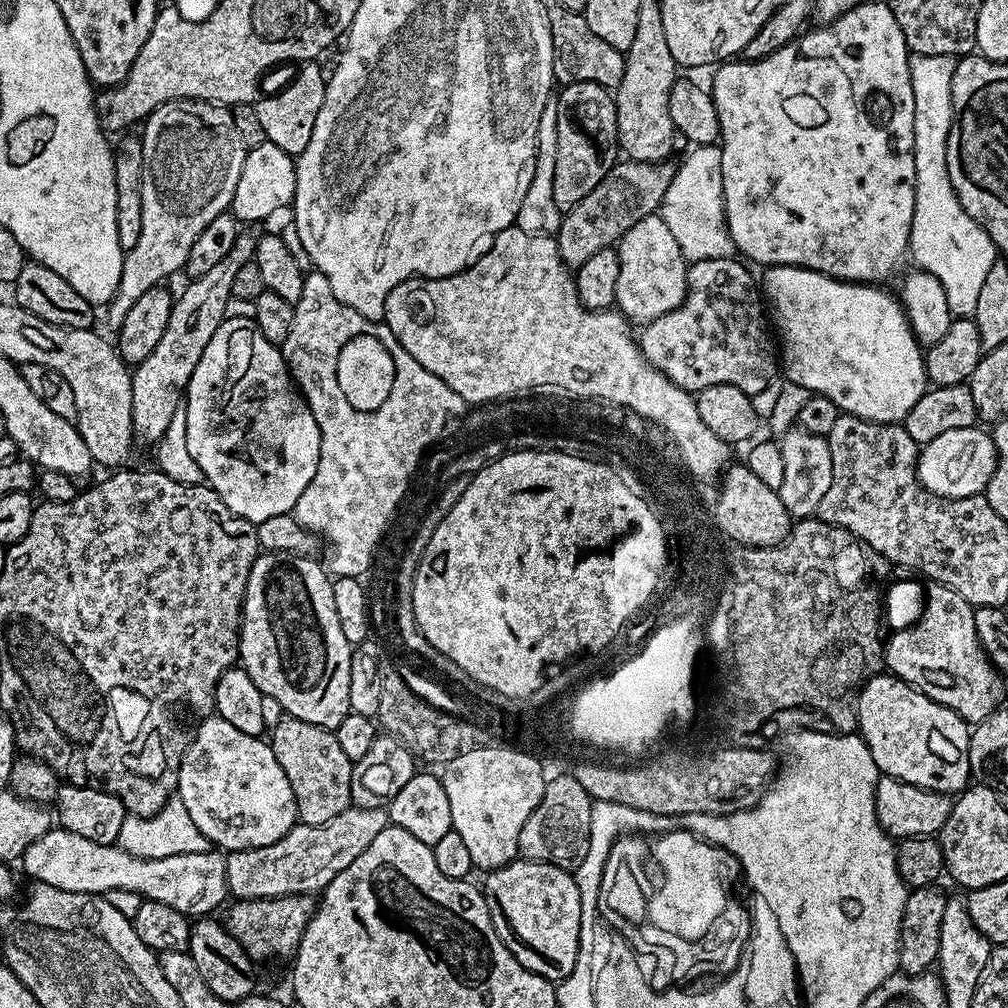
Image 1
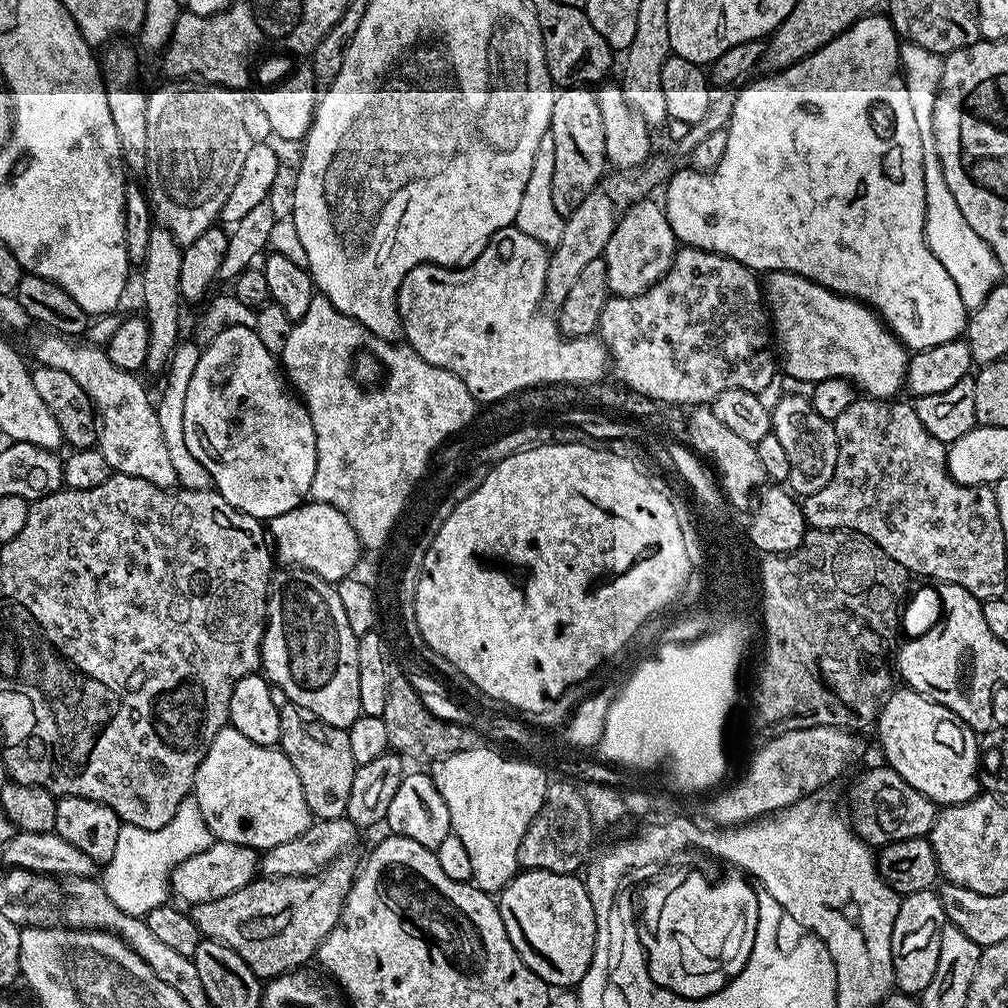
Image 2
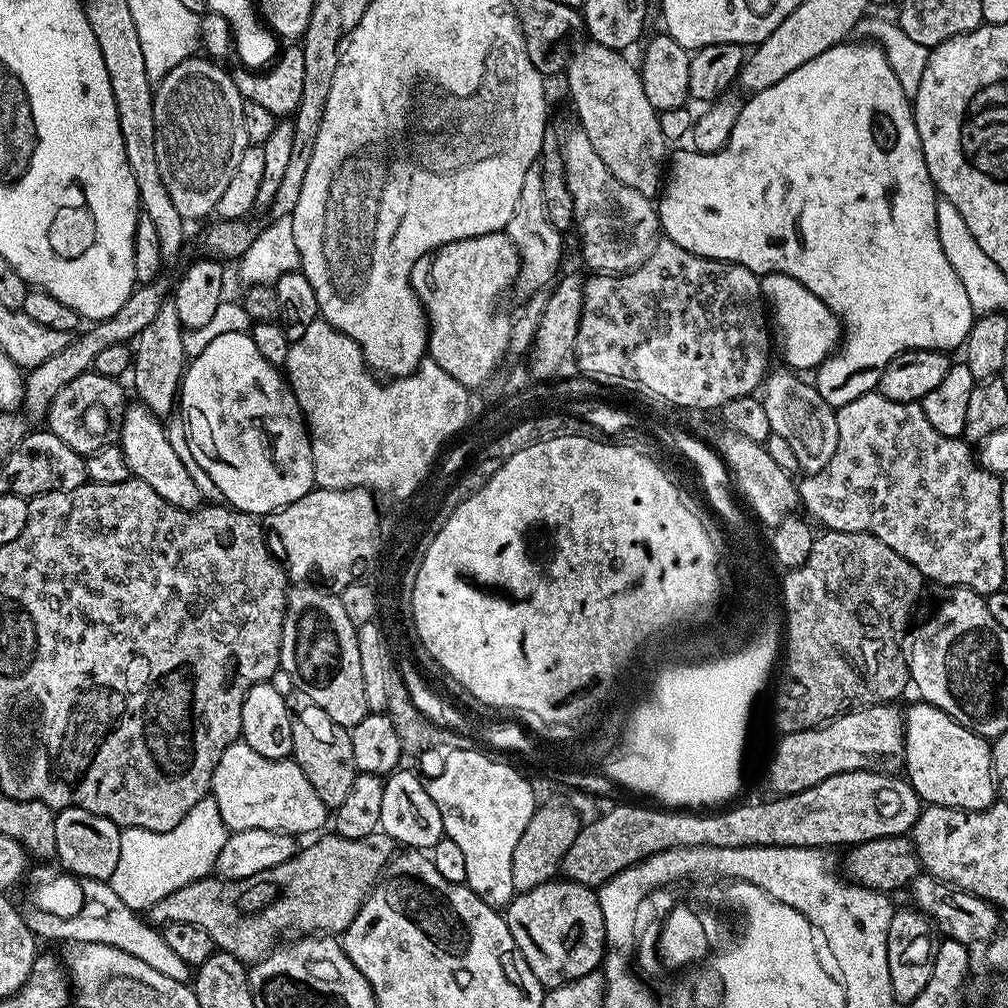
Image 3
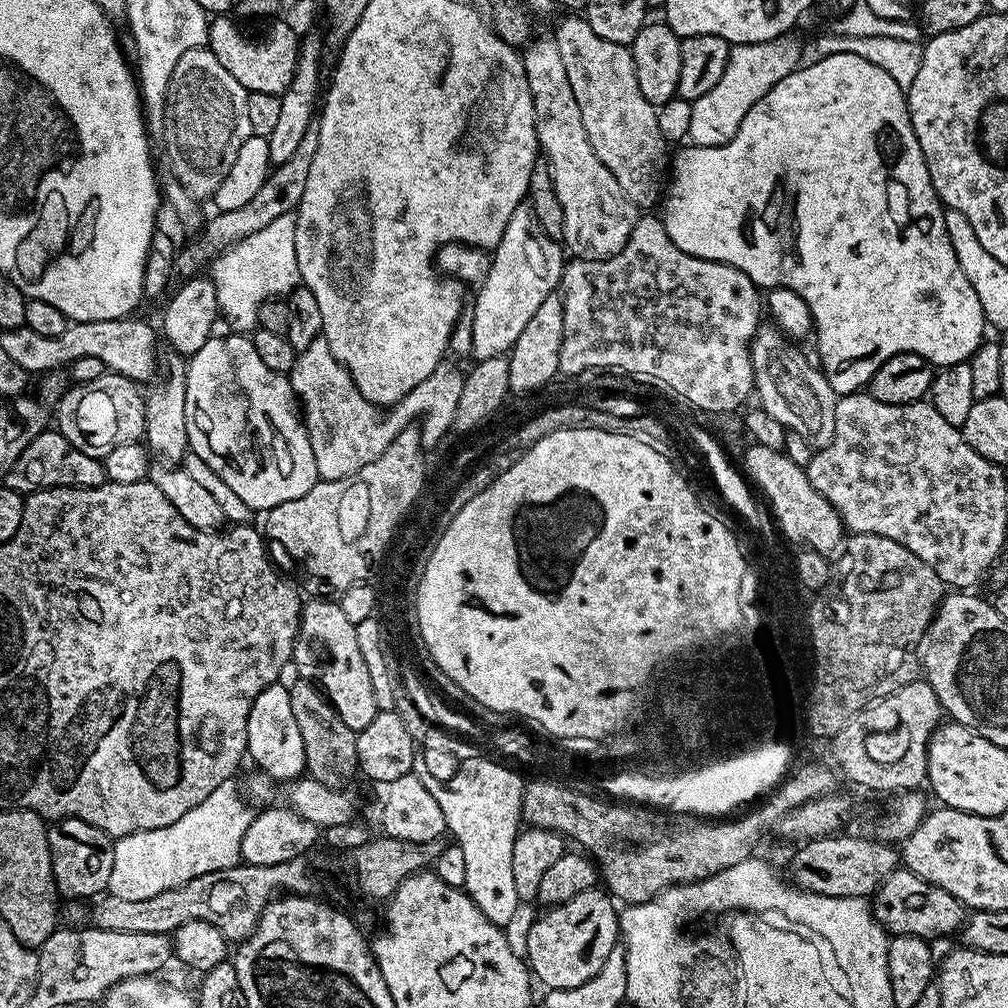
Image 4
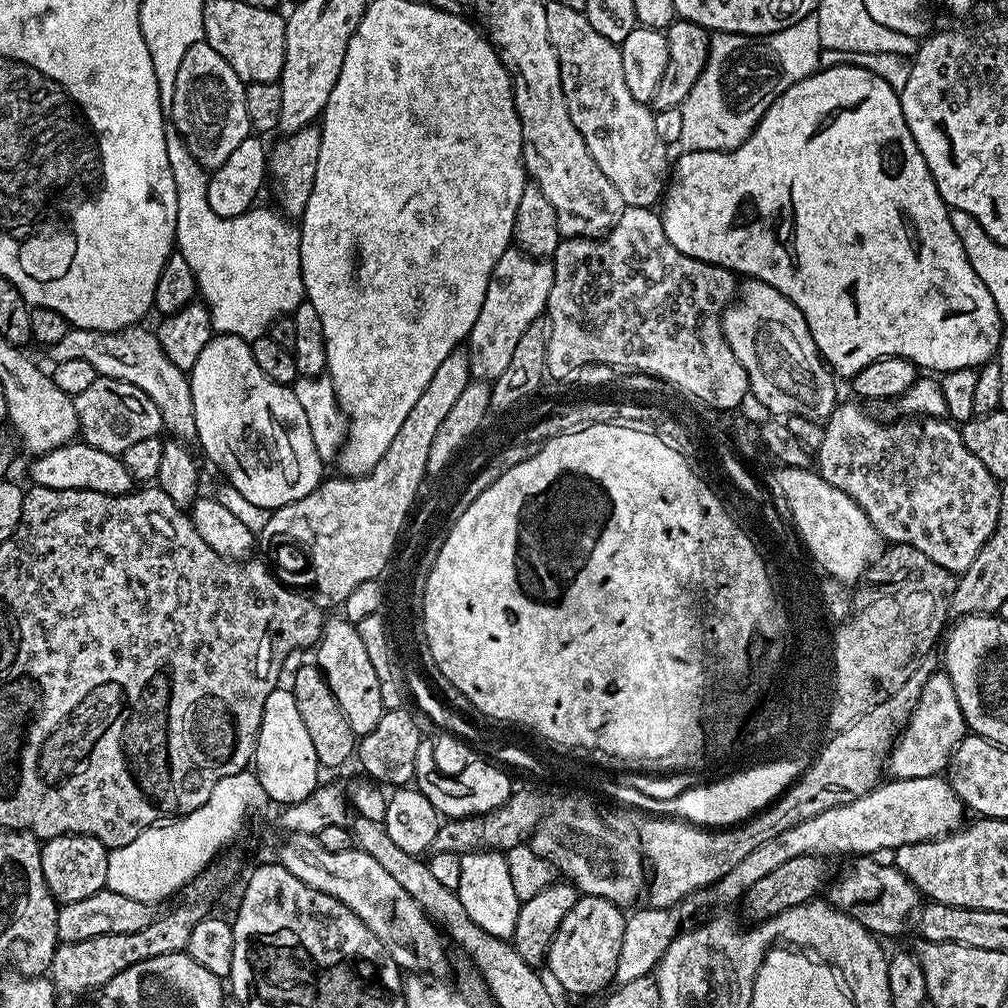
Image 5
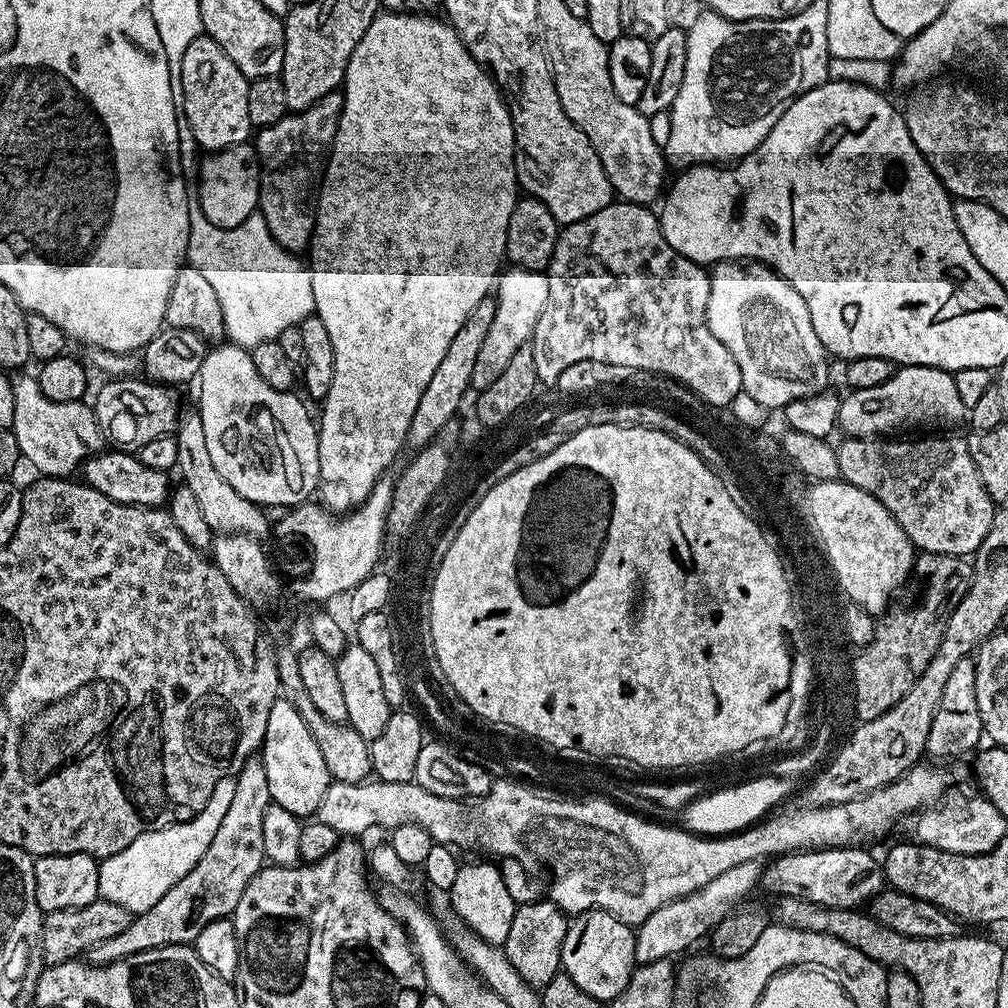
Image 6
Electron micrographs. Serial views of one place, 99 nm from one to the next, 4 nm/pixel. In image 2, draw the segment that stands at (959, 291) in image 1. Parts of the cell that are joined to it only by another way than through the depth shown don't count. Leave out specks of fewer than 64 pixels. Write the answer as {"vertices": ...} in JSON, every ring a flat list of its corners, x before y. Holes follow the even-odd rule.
{"vertices":[[907,42,900,45,900,70,904,74,904,85,910,94,910,107,914,109,914,118,918,118,918,130,922,138,922,150,924,151,924,181,926,182,926,242,946,266,946,274,954,278,954,286,958,286,958,294,962,294,964,307,971,310,982,306,986,299,986,294,995,284,1001,283,1002,273,998,258,978,238,977,232,966,222,962,210,958,210,958,202,954,202,954,194,950,194,950,186,946,186,946,178,942,174,942,168,938,162,936,153,936,143,932,133,932,115,934,114,934,98,940,89,940,79,942,78,942,66,944,56,939,52,926,50,926,46,909,44]]}

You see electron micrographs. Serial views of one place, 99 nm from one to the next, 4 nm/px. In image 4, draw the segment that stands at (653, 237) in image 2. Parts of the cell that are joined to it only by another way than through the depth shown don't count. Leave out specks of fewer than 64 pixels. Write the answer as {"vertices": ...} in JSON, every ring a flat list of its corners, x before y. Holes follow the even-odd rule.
{"vertices":[[555,39,535,40,523,49,522,55,534,102,536,143,550,170,554,194,558,194,566,218,563,247,581,260,610,258,626,246,638,219,638,209,622,194,618,178,602,166,602,158,594,154,594,146,586,138,586,126,582,126,582,114,578,114,578,102,574,102,574,90,570,90,570,78,566,78,566,65,562,63,562,54,558,54]]}

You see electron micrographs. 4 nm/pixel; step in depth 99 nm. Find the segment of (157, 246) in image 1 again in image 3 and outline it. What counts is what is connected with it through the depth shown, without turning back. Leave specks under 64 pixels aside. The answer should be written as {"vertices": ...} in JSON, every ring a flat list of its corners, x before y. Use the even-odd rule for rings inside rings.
{"vertices":[[203,59,183,60,181,64,174,66,174,70,170,70,170,74,166,74,166,78,155,85,152,97,154,151,158,154,158,170,162,173,162,182,166,182,166,190,169,191,178,214,182,214,186,222,200,220,203,216,211,217,215,213,218,198,222,198,226,186,230,186,230,178,234,178,234,170,238,170,242,154,250,147,244,117,246,101,233,82,231,71,223,72,216,65,219,63]]}

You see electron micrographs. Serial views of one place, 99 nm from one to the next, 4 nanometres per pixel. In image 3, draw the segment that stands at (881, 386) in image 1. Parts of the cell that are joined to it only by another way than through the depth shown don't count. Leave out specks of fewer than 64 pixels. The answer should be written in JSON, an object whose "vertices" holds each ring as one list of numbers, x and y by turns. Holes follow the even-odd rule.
{"vertices":[[766,274,760,277,760,294,764,297,770,324,774,329,774,340,780,343,784,351,783,363,792,370,815,370,821,362,836,351,842,339,842,325,839,319,802,282,786,274]]}

